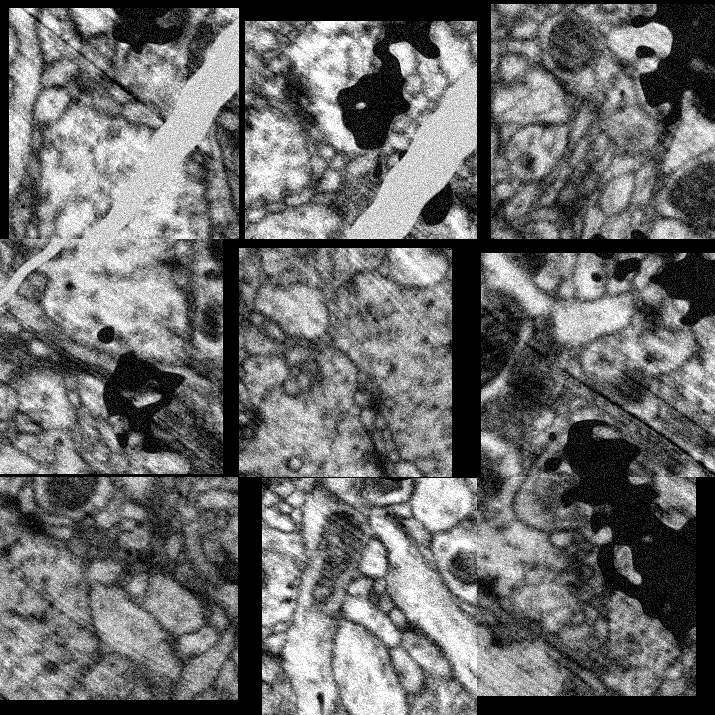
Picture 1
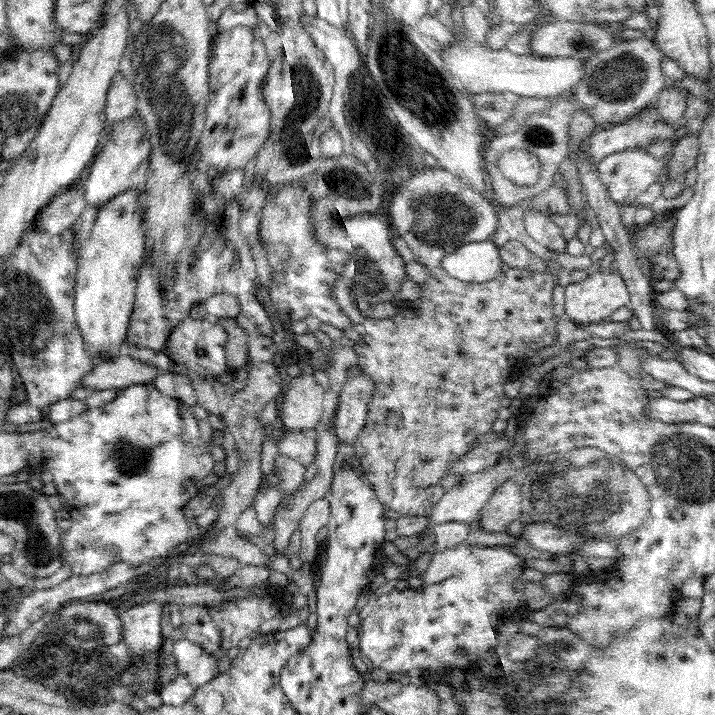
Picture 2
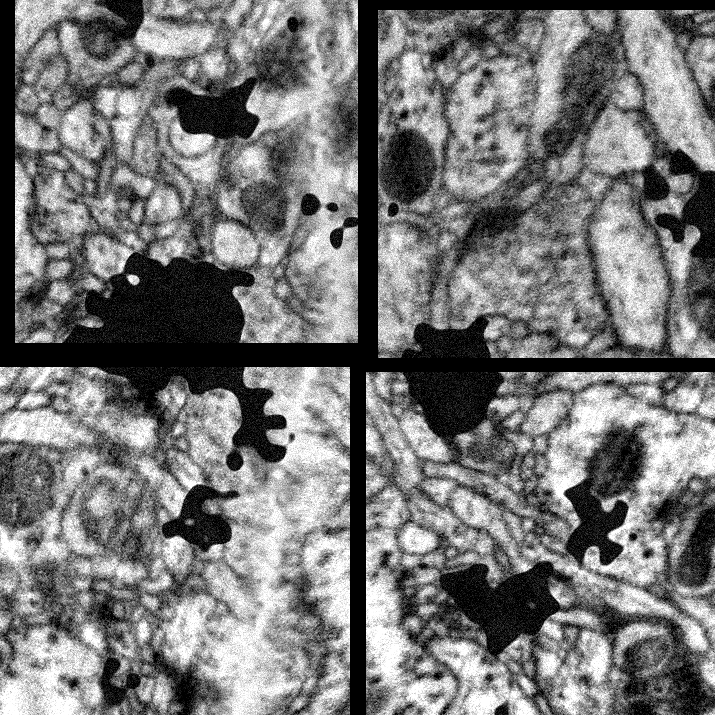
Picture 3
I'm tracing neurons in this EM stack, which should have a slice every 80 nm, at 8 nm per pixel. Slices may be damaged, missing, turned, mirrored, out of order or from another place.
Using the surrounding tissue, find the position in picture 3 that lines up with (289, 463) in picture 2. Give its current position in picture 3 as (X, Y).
(460, 497)

